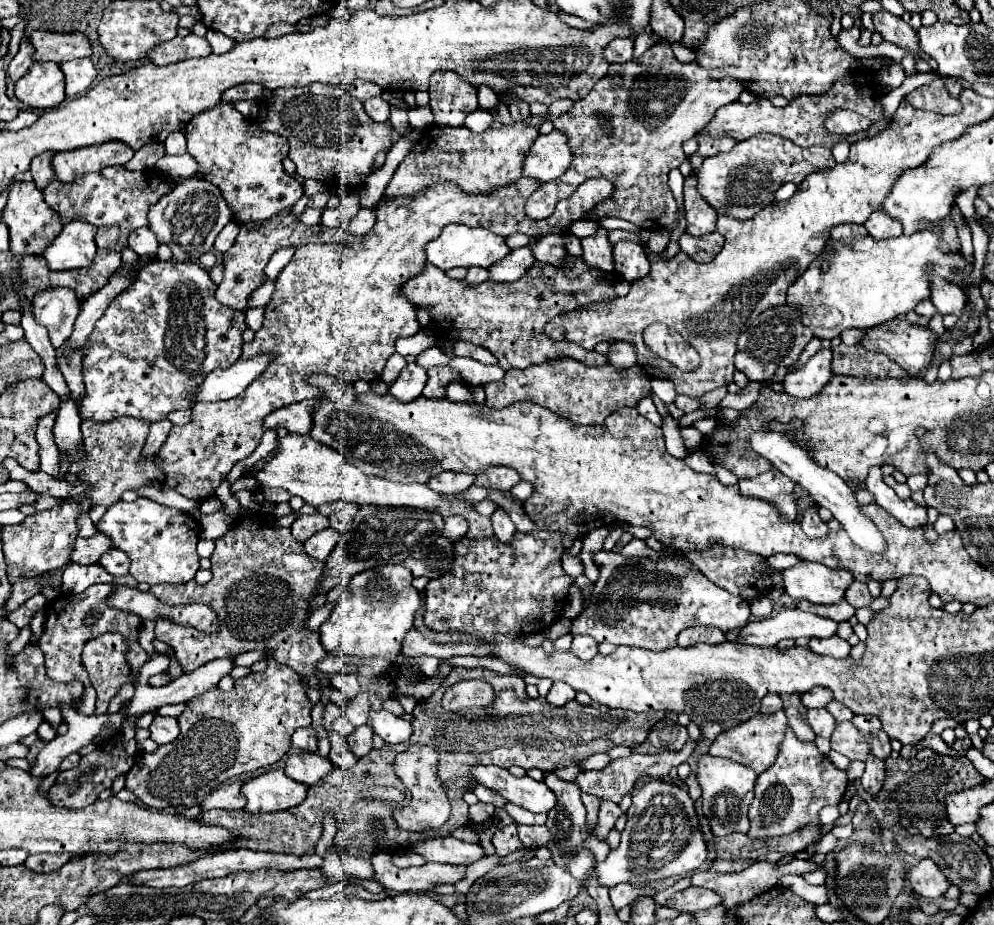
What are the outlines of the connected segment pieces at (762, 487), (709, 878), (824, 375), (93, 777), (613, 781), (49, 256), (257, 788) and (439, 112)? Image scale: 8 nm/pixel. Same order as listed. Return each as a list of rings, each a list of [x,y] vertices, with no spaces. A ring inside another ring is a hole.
[[[772,469],[756,479],[744,479],[738,483],[740,495],[756,497],[768,501],[778,509],[778,515],[786,521],[796,519],[796,503],[794,503],[794,481],[782,475],[778,469]]]
[[[794,857],[788,863],[778,863],[778,865],[754,863],[748,869],[744,869],[740,873],[730,873],[730,875],[728,873],[726,875],[720,875],[720,873],[710,873],[710,871],[696,871],[692,875],[692,885],[696,885],[696,887],[700,885],[700,887],[706,887],[706,889],[712,889],[712,891],[720,893],[722,903],[728,909],[728,907],[734,907],[734,903],[744,903],[744,899],[754,899],[756,895],[772,889],[780,881],[780,877],[784,877],[784,875],[800,875],[802,877],[806,873],[812,873],[816,869],[820,869],[820,867],[822,865],[818,865],[814,861],[804,861],[804,859],[796,859]]]
[[[828,349],[818,351],[802,369],[786,375],[784,393],[798,399],[810,399],[818,395],[832,377],[830,361],[832,361],[832,353]]]
[[[140,715],[136,717],[128,717],[124,719],[124,723],[120,725],[120,737],[122,737],[122,743],[120,745],[104,745],[104,747],[98,747],[96,751],[82,756],[79,766],[76,769],[70,769],[60,772],[57,776],[56,784],[50,789],[48,793],[48,801],[54,805],[54,807],[66,807],[66,809],[82,809],[82,807],[88,807],[92,801],[98,799],[98,793],[108,789],[112,785],[112,781],[120,775],[126,775],[128,769],[134,765],[134,759],[136,759],[136,753],[138,753],[138,747],[136,747],[136,721],[138,721]],[[85,775],[88,778],[88,783],[82,782],[76,793],[70,794],[70,787],[75,785],[76,779],[79,776]]]
[[[688,739],[686,745],[676,751],[676,753],[670,753],[670,751],[662,751],[662,753],[632,753],[630,757],[626,759],[614,759],[610,761],[604,769],[600,771],[582,771],[580,775],[576,775],[572,779],[574,785],[578,785],[578,789],[582,793],[590,793],[590,795],[596,795],[600,799],[608,799],[608,801],[614,801],[614,803],[620,803],[620,799],[630,793],[632,785],[636,783],[638,777],[642,775],[648,775],[648,777],[654,777],[654,779],[660,779],[660,781],[666,781],[666,777],[670,775],[670,769],[672,767],[678,767],[680,763],[686,763],[688,757],[694,753],[694,749],[698,747],[698,741],[694,739]]]
[[[72,221],[64,225],[64,231],[54,239],[54,243],[44,251],[50,271],[70,271],[88,267],[96,255],[94,243],[96,227],[90,223]]]
[[[270,769],[268,773],[242,785],[248,813],[274,813],[300,805],[306,799],[306,787],[288,779],[282,769]]]
[[[436,71],[430,77],[428,93],[438,125],[460,127],[464,117],[478,108],[477,89],[452,71]]]

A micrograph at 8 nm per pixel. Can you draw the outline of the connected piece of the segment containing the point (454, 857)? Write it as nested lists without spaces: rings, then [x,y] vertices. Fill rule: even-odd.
[[[452,835],[434,837],[434,839],[426,839],[422,843],[414,843],[412,851],[422,855],[426,861],[452,863],[452,865],[470,865],[484,857],[482,845],[464,843],[464,841],[454,839]]]

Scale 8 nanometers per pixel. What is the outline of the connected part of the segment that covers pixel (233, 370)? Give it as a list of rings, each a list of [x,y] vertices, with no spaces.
[[[264,353],[252,359],[240,359],[228,369],[212,371],[208,379],[204,379],[204,385],[200,385],[200,391],[196,393],[196,401],[234,399],[248,387],[248,383],[252,383],[256,377],[264,373],[264,369],[272,363],[272,359],[274,355]]]

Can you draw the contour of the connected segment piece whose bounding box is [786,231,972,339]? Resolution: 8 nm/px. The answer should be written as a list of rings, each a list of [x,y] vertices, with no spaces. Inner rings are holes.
[[[918,231],[914,235],[900,235],[884,241],[864,237],[852,241],[850,247],[840,241],[832,241],[834,255],[828,269],[822,271],[826,251],[830,251],[830,247],[824,247],[808,271],[788,287],[786,298],[789,306],[800,311],[802,325],[810,327],[818,339],[840,337],[846,329],[870,329],[912,311],[920,301],[930,297],[930,275],[926,273],[928,263],[932,265],[934,275],[940,275],[960,287],[972,271],[972,265],[966,263],[960,253],[944,255],[938,249],[938,235],[932,231]]]

